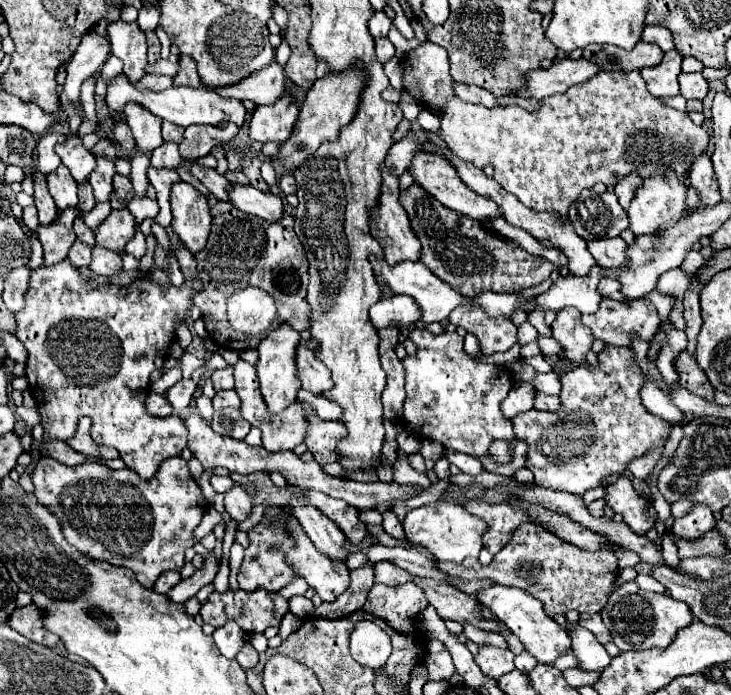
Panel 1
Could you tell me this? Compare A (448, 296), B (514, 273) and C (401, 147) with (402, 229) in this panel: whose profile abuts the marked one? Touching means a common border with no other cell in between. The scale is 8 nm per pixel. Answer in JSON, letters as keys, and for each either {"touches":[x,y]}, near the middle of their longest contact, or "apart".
{"A":{"touches":[400,261]},"B":{"touches":[410,224]},"C":{"touches":[391,169]}}

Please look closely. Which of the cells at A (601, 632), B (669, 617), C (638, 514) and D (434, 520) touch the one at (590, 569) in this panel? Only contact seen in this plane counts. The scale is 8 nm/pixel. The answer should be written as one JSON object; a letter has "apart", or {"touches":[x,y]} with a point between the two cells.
{"A":{"touches":[589,613]},"B":{"touches":[606,602]},"C":"apart","D":{"touches":[454,562]}}

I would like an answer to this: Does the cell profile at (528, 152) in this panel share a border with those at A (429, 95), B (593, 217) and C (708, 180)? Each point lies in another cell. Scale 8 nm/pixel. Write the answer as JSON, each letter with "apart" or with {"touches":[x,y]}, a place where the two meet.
{"A":{"touches":[446,104]},"B":{"touches":[575,199]},"C":{"touches":[695,159]}}

